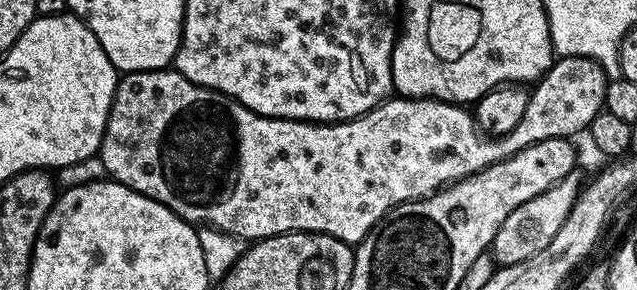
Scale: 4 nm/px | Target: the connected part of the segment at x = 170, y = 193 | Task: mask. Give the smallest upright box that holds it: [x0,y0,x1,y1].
[98,56,609,244]

